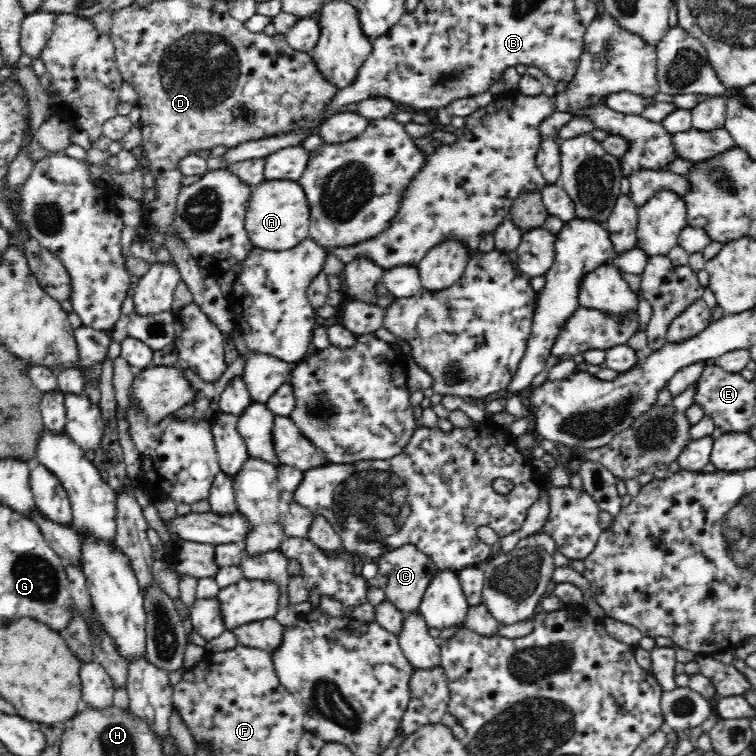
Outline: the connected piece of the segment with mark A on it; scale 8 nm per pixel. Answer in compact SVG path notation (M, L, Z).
M264 181L252 189L251 198L247 203L244 226L255 248L280 252L294 248L309 238L309 214L306 195L296 181Z

